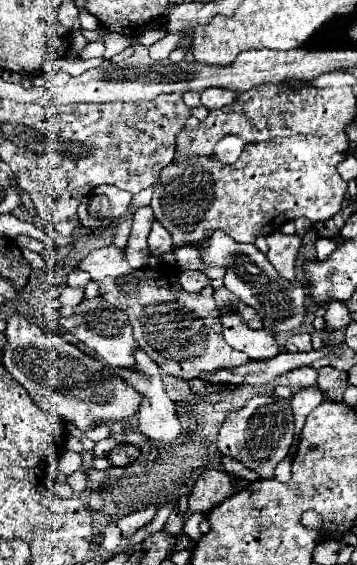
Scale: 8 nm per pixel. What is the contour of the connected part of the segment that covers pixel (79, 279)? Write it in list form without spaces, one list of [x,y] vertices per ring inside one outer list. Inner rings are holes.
[[[72,271],[70,275],[68,275],[68,287],[86,287],[88,285],[88,281],[90,281],[90,275],[86,275],[84,271]]]

